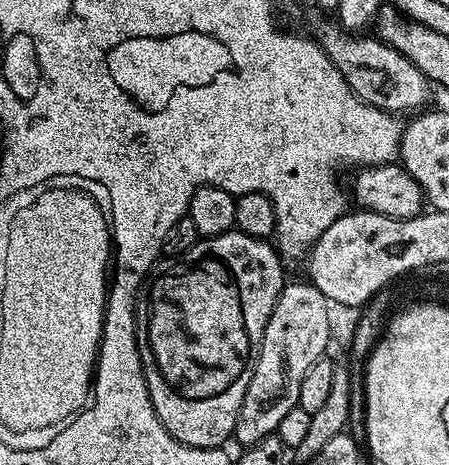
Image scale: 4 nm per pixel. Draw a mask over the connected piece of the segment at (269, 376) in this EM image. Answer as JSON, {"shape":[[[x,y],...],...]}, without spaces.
{"shape":[[[302,281],[295,285],[283,284],[276,307],[268,319],[268,327],[264,327],[256,367],[248,391],[244,391],[244,403],[234,428],[233,440],[239,441],[239,446],[255,445],[260,439],[277,434],[280,419],[284,419],[288,411],[298,408],[304,371],[320,360],[330,345],[331,306],[314,285]]]}

